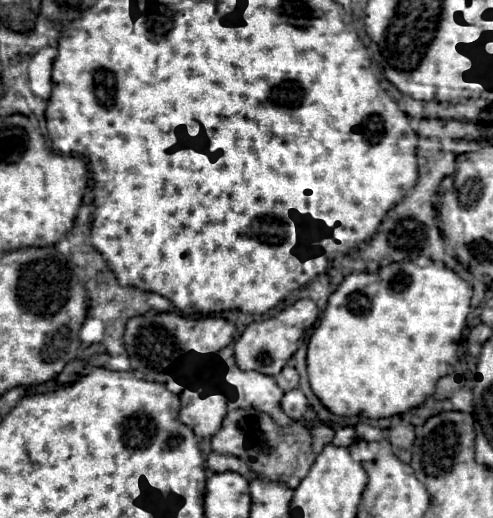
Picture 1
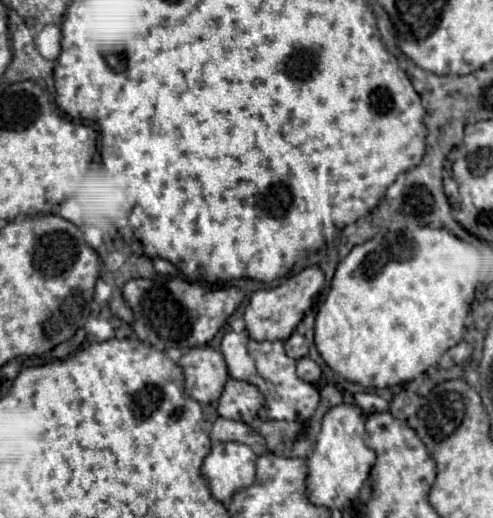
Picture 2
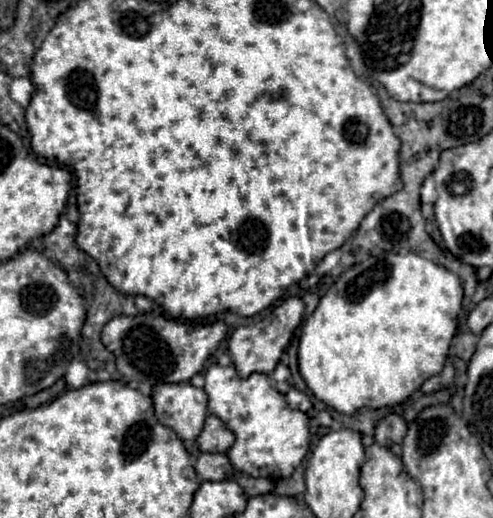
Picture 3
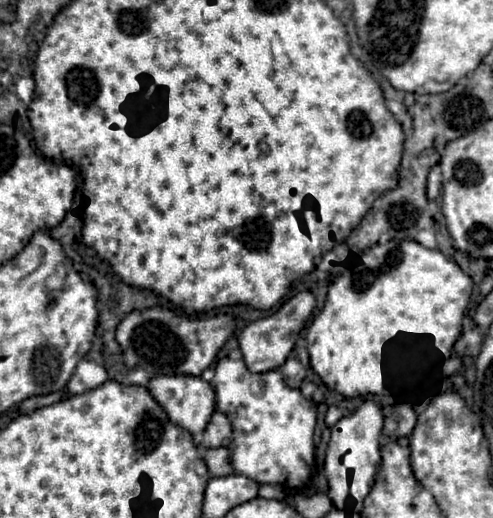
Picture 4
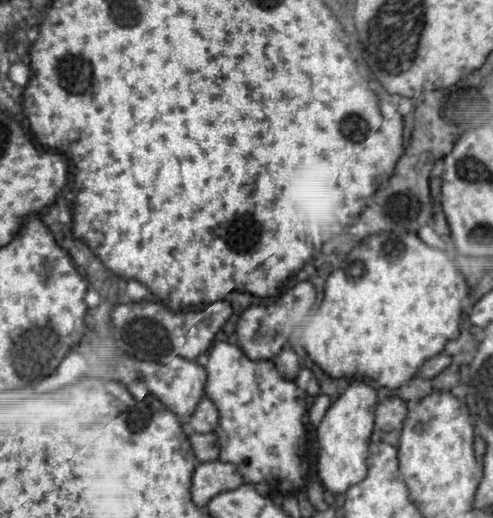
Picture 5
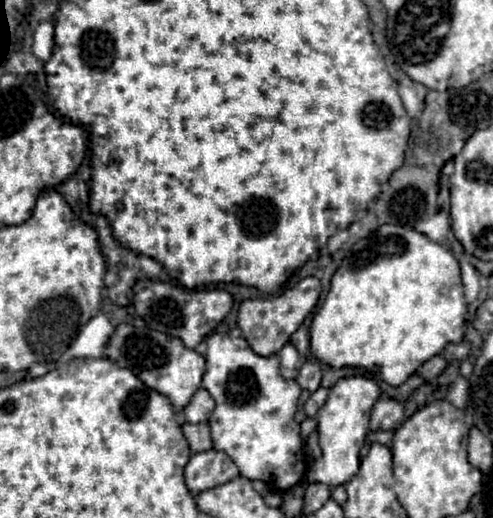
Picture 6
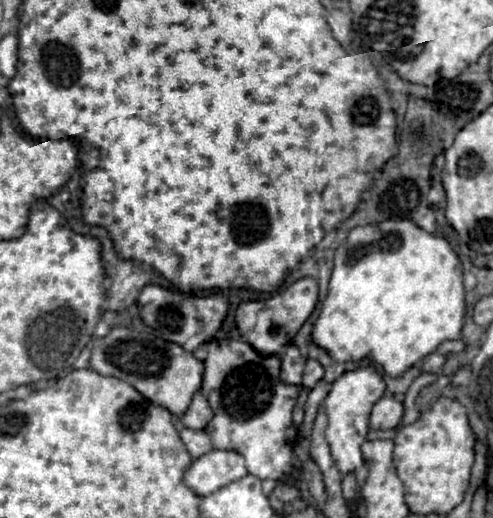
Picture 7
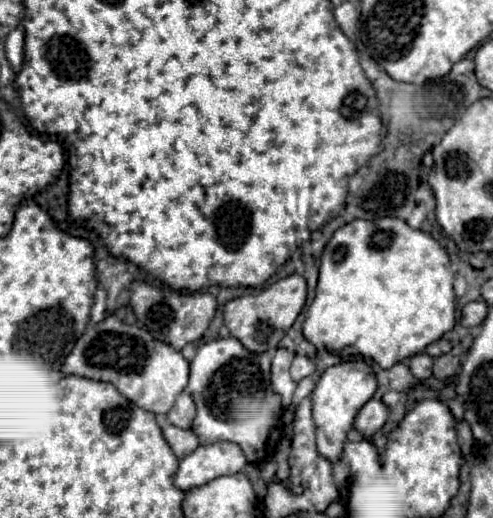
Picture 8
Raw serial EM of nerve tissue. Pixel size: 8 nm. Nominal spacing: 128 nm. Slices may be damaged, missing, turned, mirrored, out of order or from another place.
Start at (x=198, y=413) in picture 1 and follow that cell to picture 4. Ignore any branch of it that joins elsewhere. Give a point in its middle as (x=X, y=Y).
(x=190, y=402)

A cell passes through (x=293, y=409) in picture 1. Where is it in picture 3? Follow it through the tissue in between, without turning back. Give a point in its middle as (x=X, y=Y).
(x=298, y=400)

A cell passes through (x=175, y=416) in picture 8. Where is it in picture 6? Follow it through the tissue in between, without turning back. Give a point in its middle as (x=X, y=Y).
(x=200, y=411)

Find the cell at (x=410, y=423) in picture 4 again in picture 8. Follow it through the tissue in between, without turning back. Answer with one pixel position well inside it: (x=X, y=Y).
(x=373, y=417)

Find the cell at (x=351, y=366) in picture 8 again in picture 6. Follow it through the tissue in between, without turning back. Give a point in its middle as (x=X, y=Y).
(x=343, y=423)

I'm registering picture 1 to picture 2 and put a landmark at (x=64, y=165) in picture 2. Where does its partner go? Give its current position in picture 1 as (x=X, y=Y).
(x=52, y=196)

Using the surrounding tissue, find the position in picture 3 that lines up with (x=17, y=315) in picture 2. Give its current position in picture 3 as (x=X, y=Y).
(x=3, y=362)

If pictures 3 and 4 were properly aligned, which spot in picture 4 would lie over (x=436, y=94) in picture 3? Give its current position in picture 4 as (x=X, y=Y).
(x=443, y=87)

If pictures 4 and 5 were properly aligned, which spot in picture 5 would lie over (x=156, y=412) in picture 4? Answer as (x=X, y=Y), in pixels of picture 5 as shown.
(x=150, y=398)

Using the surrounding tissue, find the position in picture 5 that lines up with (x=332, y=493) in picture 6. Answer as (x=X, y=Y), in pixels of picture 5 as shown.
(x=335, y=493)

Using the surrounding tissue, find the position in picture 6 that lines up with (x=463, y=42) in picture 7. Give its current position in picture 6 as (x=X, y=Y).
(x=475, y=46)

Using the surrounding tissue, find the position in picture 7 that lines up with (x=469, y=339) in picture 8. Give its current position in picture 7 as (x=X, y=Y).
(x=479, y=336)

